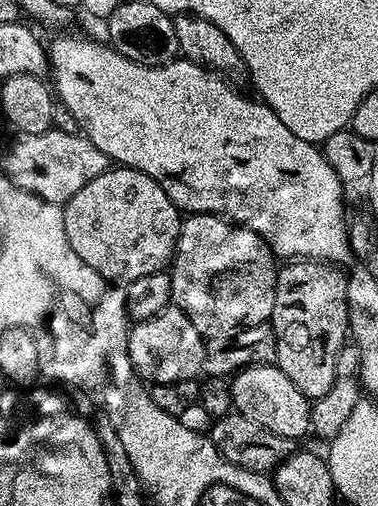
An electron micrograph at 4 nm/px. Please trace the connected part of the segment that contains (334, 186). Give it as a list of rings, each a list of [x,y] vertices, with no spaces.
[[[69,35],[54,36],[57,38],[51,43],[48,42],[47,45],[51,78],[53,77],[51,85],[55,90],[56,100],[65,105],[67,111],[71,111],[71,115],[75,115],[81,133],[91,143],[95,143],[95,147],[99,147],[99,151],[103,151],[103,155],[107,155],[110,162],[121,167],[137,169],[143,175],[155,179],[155,183],[159,183],[159,187],[163,187],[163,191],[167,191],[171,203],[175,203],[182,214],[212,213],[214,217],[224,217],[235,225],[242,225],[244,229],[255,231],[255,235],[259,235],[268,243],[274,258],[342,263],[341,261],[351,257],[349,225],[347,220],[345,221],[346,190],[342,186],[339,175],[335,175],[331,163],[314,142],[299,139],[299,135],[295,135],[295,131],[287,131],[287,127],[283,127],[283,119],[279,119],[279,115],[270,105],[264,104],[252,96],[250,96],[251,98],[244,97],[237,87],[230,84],[220,73],[215,73],[212,69],[205,69],[202,65],[196,65],[194,61],[178,59],[168,61],[166,65],[140,65],[118,53],[108,43],[100,45],[99,42],[92,41],[89,37],[65,36]]]

